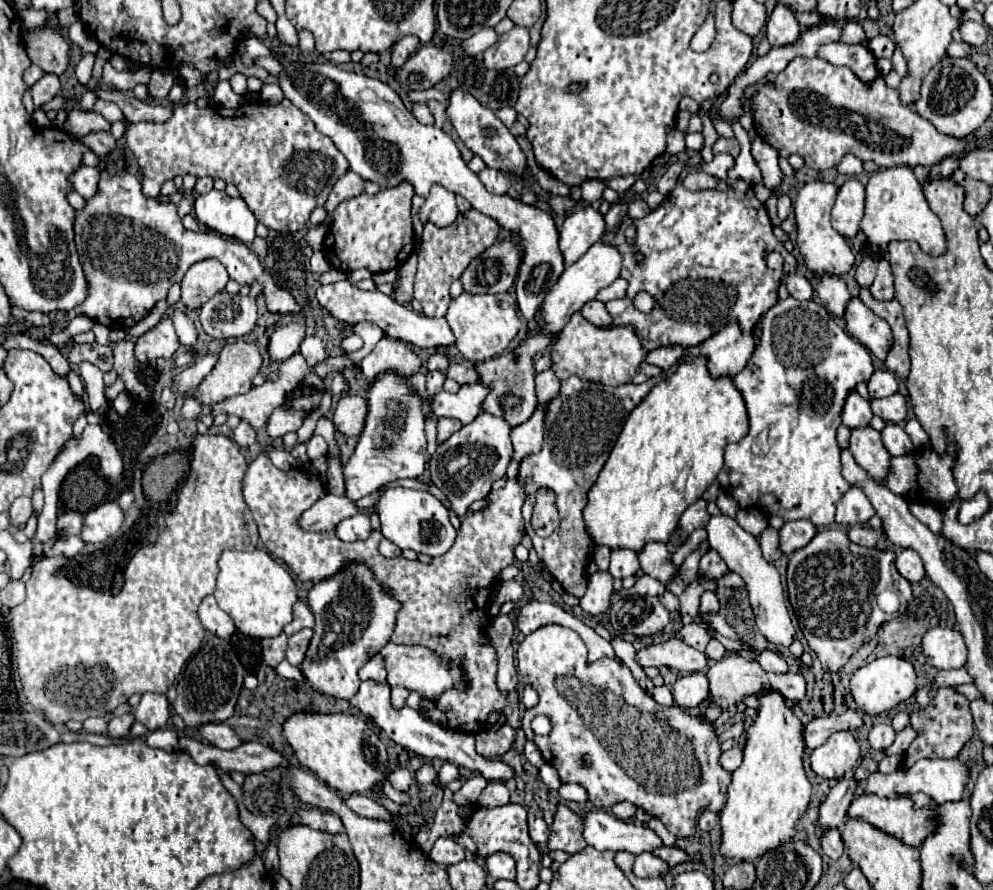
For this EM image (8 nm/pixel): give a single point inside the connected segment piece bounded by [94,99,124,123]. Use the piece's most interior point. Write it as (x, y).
(110, 110)

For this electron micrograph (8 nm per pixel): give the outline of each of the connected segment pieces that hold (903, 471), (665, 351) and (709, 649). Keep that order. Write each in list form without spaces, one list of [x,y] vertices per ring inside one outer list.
[[[950,447],[948,453],[942,457],[938,457],[932,449],[922,449],[904,457],[892,457],[892,469],[886,479],[886,487],[896,495],[902,495],[920,503],[936,505],[942,509],[948,503],[952,503],[952,499],[956,497],[956,483],[952,479],[952,465],[954,465],[952,455],[954,455],[954,449]]]
[[[670,345],[670,347],[662,347],[662,349],[652,349],[646,355],[646,363],[660,367],[662,371],[668,371],[680,357],[684,355],[684,349],[678,345]]]
[[[710,639],[710,643],[706,645],[706,651],[704,651],[710,659],[714,659],[714,661],[718,661],[718,659],[722,659],[724,657],[724,653],[726,653],[726,649],[722,647],[722,643],[718,643],[716,639]]]

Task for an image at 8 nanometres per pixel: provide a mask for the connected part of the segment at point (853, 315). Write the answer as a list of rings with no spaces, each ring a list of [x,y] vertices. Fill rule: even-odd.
[[[852,299],[846,309],[846,329],[880,361],[892,345],[892,331],[884,319],[876,317],[860,299]]]

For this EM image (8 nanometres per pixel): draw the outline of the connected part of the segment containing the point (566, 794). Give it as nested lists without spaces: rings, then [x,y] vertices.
[[[564,783],[560,789],[558,789],[560,797],[566,799],[566,801],[574,801],[574,803],[586,803],[588,801],[588,793],[582,785],[576,785],[576,783]]]

